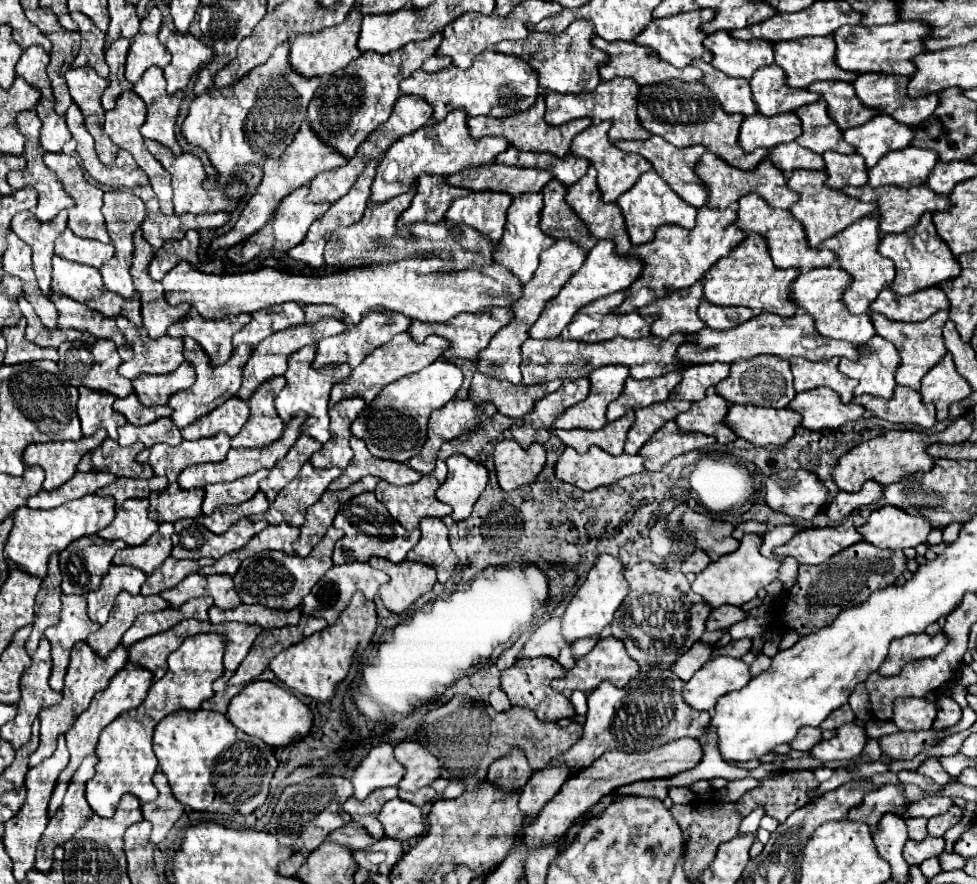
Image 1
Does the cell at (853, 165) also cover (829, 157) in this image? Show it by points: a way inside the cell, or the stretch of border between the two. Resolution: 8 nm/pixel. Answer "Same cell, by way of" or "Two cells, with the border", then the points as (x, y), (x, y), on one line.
Same cell, by way of (841, 159)

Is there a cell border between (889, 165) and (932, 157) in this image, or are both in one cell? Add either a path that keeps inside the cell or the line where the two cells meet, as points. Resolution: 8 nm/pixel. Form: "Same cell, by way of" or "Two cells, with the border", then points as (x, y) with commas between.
Same cell, by way of (911, 168)

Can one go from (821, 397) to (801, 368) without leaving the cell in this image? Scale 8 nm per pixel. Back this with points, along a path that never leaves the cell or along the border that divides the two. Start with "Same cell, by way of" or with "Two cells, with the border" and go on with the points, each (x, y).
Two cells, with the border (797, 393), (812, 391), (816, 388), (828, 387), (831, 388), (833, 391), (836, 391), (845, 403), (850, 403), (851, 401), (853, 401)

